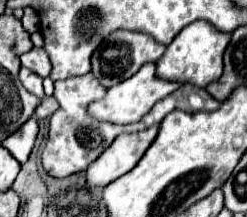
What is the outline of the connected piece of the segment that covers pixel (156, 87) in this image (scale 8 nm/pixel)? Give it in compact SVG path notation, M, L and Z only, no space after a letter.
M144 64L132 78L112 86L108 90L108 94L98 100L98 102L92 102L88 112L98 118L98 120L110 120L114 124L130 124L130 122L138 122L146 112L152 110L152 106L166 98L168 94L172 94L176 88L180 86L180 82L168 82L168 80L162 80L156 76L156 64Z

